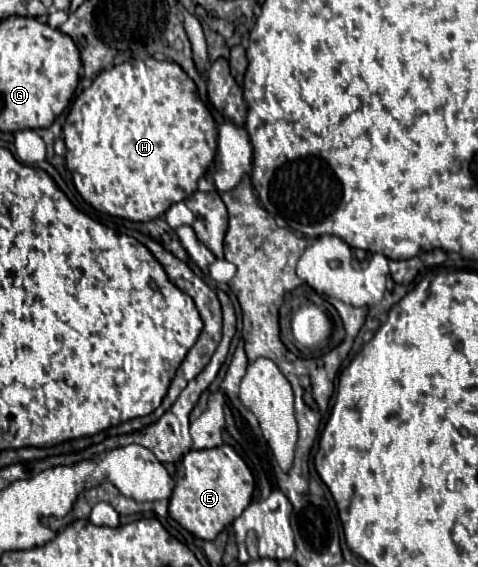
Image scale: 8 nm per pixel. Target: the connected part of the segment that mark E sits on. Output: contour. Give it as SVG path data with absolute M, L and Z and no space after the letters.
M224 444L211 450L189 450L177 470L169 514L197 538L215 540L249 506L254 489L253 474L233 447Z

